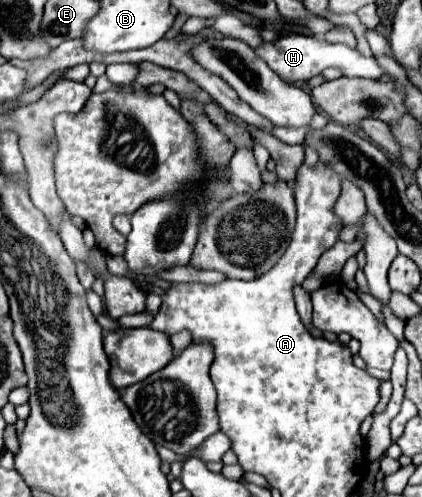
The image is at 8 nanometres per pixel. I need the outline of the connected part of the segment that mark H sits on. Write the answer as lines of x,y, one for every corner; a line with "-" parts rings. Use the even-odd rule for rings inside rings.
310,34
280,36
274,44
264,42
260,48
256,48
256,54
264,62
268,62
268,66
284,82
306,82
308,78
320,74
326,68
338,68
338,70
342,70
344,76
362,76
362,78
382,78
386,74
374,58
366,58
358,50
354,50
346,44
330,44
322,36
310,36

